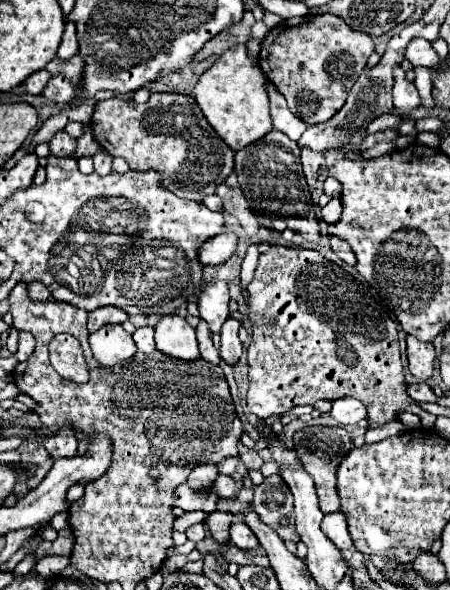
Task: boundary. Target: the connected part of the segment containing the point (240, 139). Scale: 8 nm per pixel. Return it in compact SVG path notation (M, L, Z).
M239 43L227 49L213 63L213 67L199 77L193 89L195 101L201 107L203 115L233 151L243 149L245 145L253 143L255 139L261 139L265 133L273 129L269 115L269 97L263 89L263 83L263 71L255 67L247 57L247 43Z

